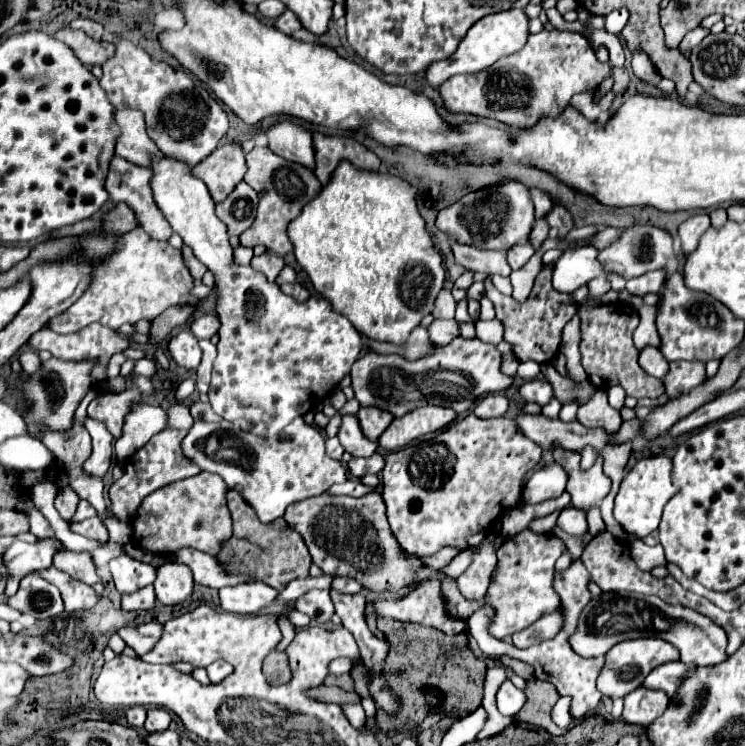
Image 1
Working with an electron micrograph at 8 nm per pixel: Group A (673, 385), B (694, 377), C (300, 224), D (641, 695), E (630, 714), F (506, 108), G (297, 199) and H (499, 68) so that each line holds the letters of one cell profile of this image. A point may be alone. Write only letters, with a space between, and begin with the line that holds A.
A B
C
D E
F H
G

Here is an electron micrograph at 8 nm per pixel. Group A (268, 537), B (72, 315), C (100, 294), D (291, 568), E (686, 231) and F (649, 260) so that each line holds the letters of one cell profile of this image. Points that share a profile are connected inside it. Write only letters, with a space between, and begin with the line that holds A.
A D
B C
E
F

